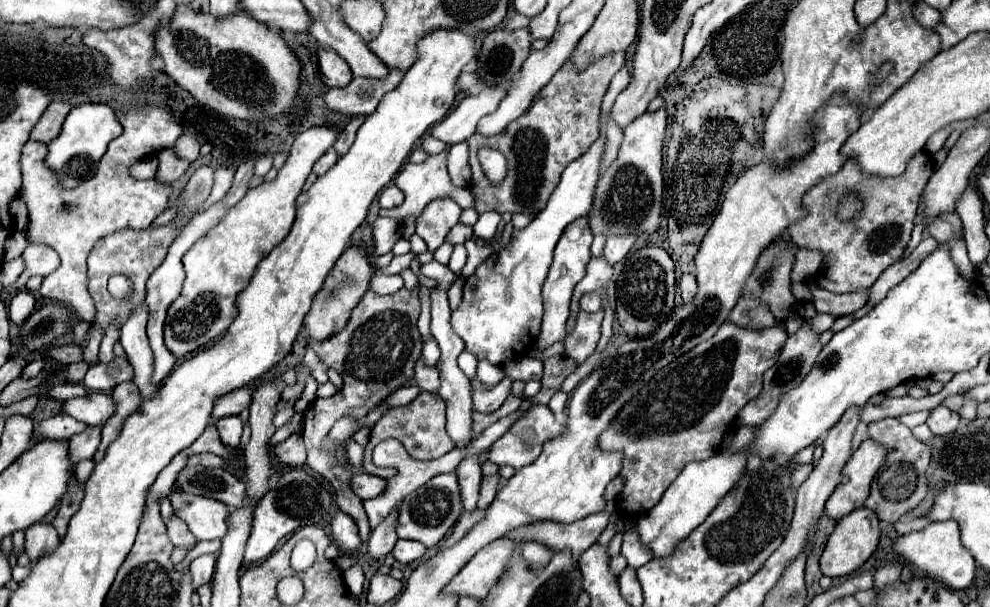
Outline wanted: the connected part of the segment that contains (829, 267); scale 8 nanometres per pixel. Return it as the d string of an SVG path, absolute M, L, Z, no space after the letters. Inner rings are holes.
M926 151L912 157L906 171L894 179L864 177L850 161L836 175L824 177L816 183L816 187L804 193L802 209L806 215L788 227L788 235L800 249L814 249L822 253L822 267L816 275L822 289L832 293L850 293L872 287L882 271L900 259L910 241L920 193L932 173L934 159L926 155ZM846 189L862 191L864 209L854 221L836 221L836 201Z

